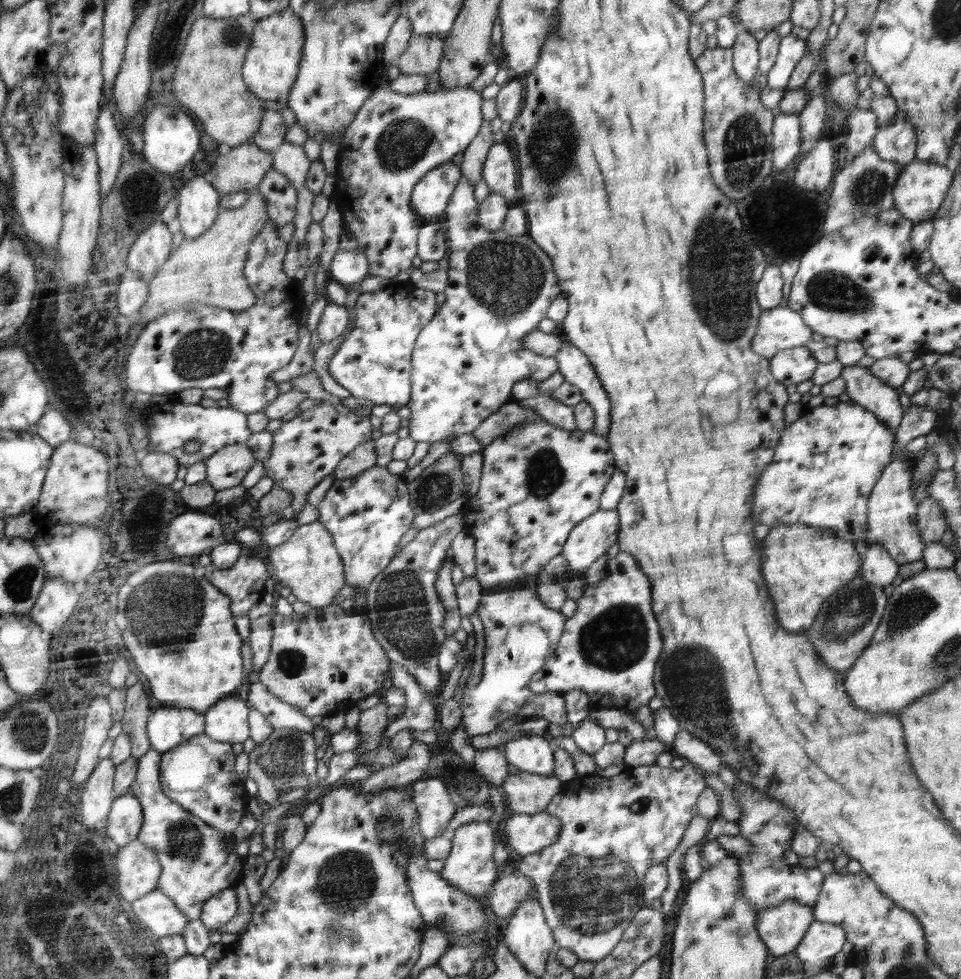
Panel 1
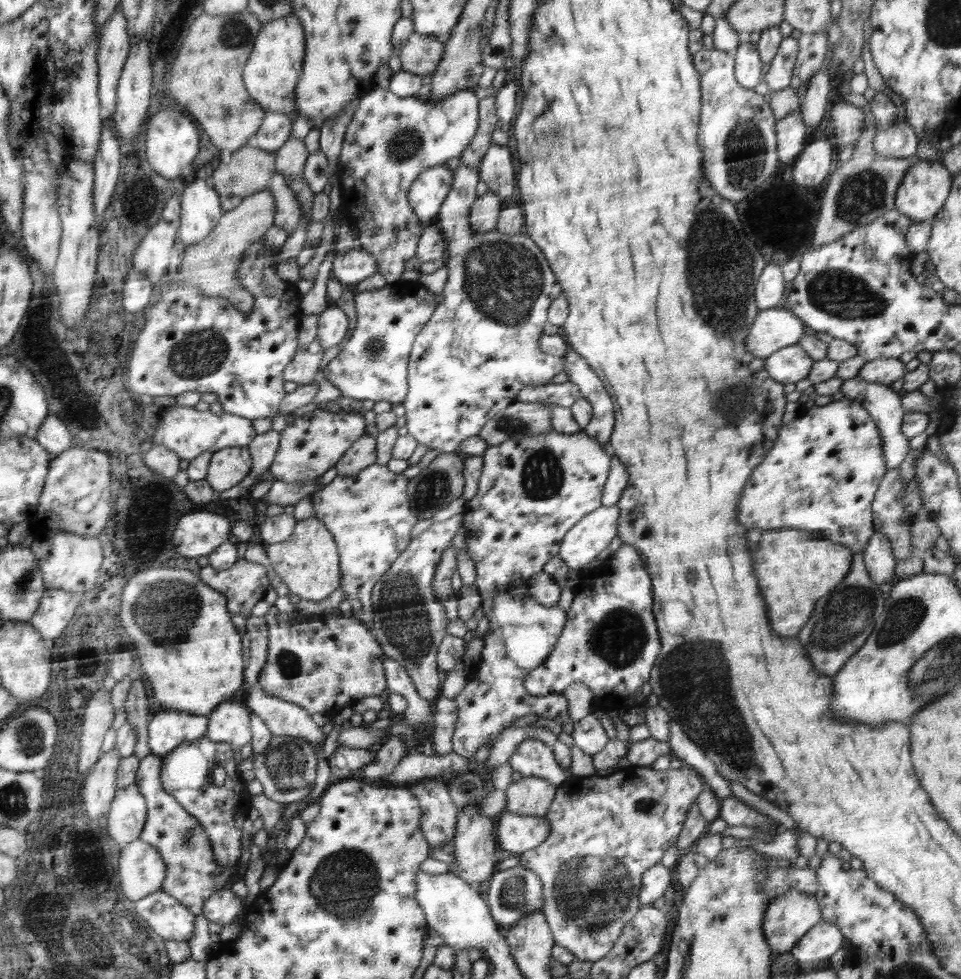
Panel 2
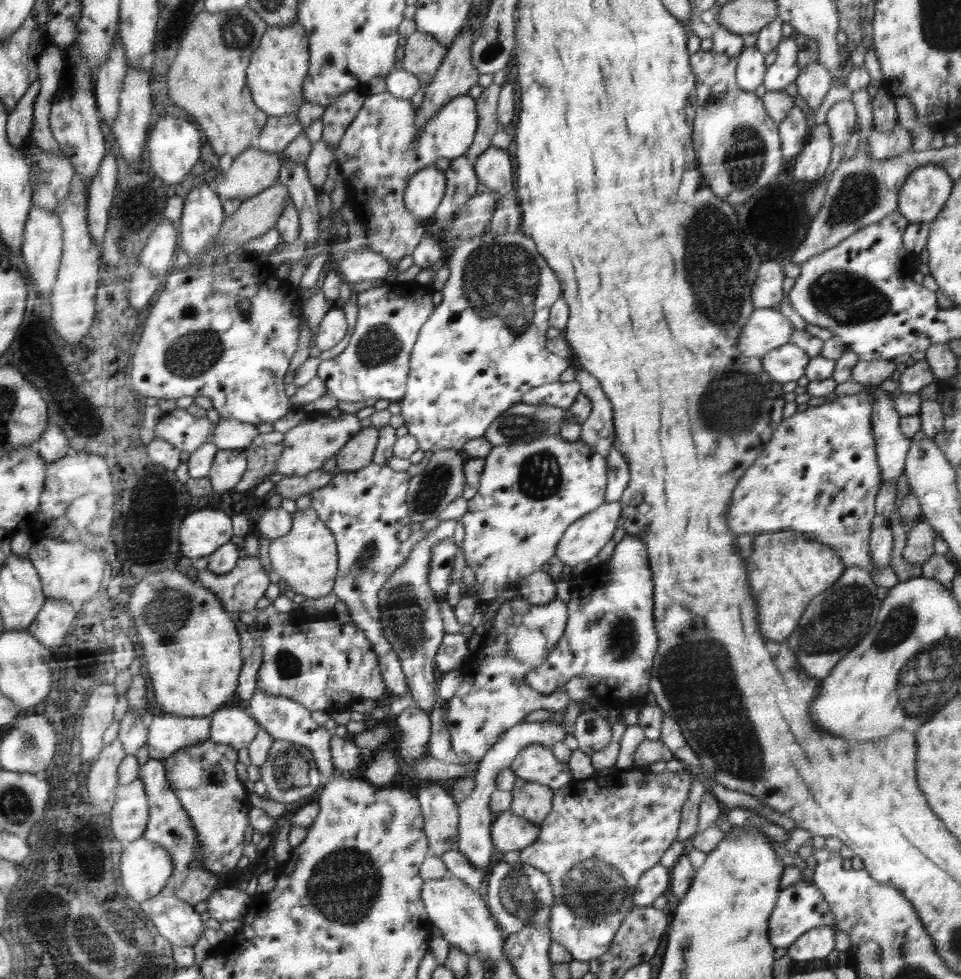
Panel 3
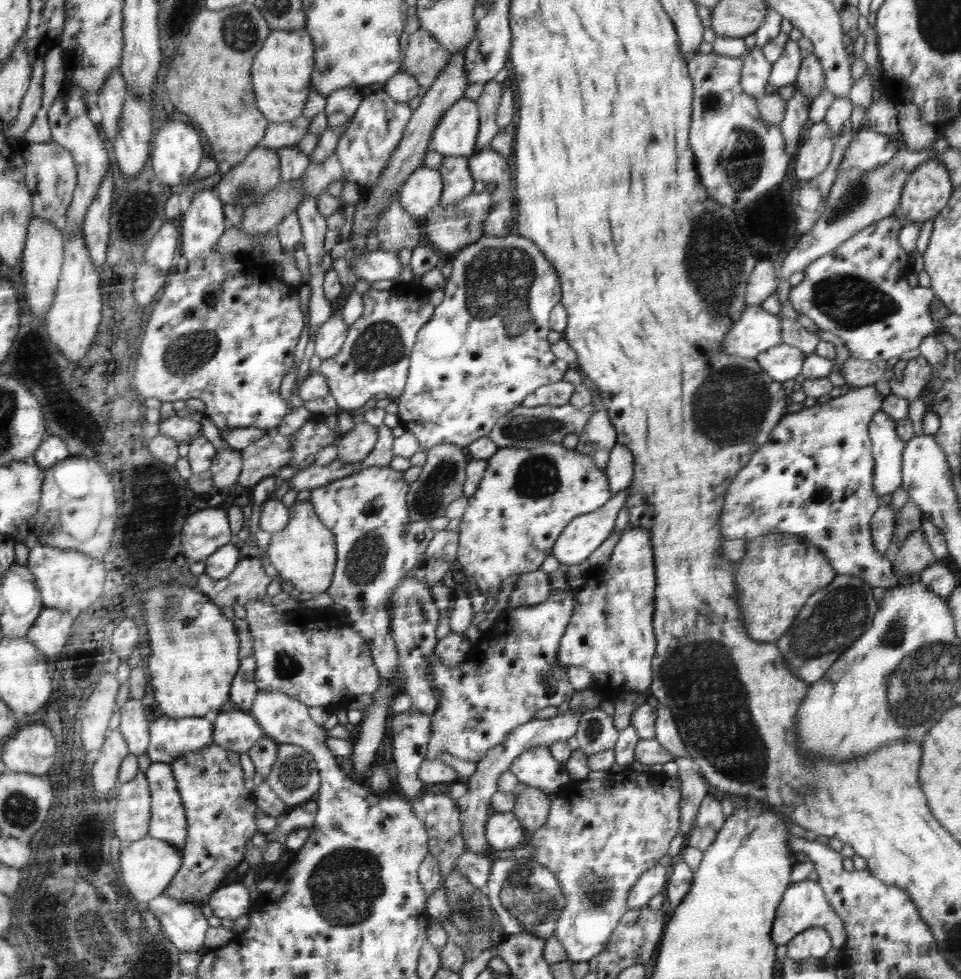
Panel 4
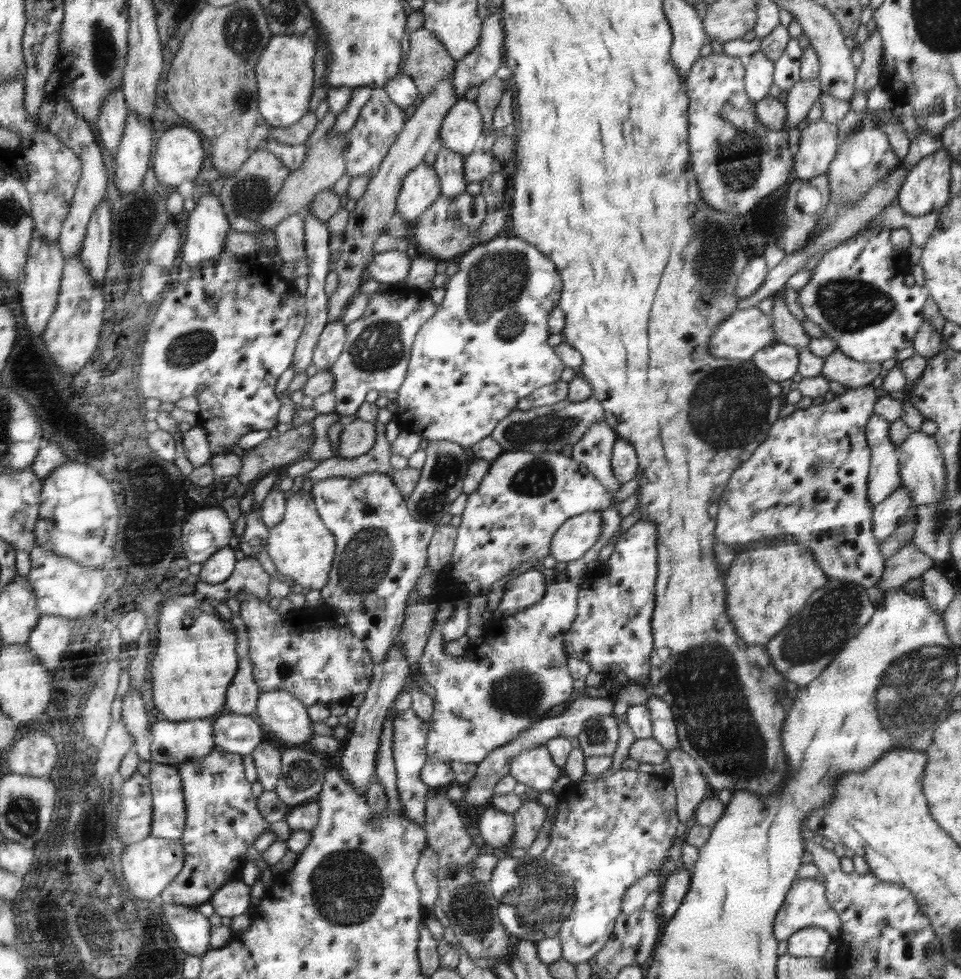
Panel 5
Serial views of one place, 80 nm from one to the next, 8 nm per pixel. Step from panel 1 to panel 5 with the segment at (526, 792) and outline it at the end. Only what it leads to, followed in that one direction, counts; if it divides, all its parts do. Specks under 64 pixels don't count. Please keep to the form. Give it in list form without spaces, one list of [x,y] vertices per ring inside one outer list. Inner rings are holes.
[[[536,794],[532,797],[524,798],[523,805],[513,815],[516,829],[512,841],[509,842],[510,850],[513,848],[529,848],[536,840],[544,820],[546,820],[546,810],[544,805],[538,804]]]

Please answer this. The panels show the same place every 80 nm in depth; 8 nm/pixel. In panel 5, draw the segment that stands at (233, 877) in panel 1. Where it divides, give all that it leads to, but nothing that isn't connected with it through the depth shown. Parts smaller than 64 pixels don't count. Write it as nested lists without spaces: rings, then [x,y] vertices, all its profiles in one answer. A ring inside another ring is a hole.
[[[154,763],[147,777],[153,795],[151,835],[156,838],[179,839],[184,836],[188,811],[177,766]]]

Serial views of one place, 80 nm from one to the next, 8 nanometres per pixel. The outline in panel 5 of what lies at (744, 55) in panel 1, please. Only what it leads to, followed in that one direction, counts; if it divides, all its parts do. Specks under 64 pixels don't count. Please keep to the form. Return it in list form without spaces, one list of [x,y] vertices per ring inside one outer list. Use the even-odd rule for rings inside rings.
[[[762,51],[745,59],[745,90],[749,98],[758,102],[769,96],[770,86],[773,83],[774,61],[768,59]]]

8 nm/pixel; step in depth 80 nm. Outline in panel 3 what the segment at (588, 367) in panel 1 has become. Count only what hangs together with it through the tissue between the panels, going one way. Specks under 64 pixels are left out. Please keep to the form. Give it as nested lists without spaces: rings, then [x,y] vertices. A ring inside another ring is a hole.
[[[574,358],[578,376],[576,382],[580,387],[580,392],[591,400],[591,413],[580,425],[581,435],[588,447],[594,452],[607,457],[616,437],[616,428],[613,426],[613,405],[609,401],[607,394],[602,390],[601,383],[593,374],[586,372]]]

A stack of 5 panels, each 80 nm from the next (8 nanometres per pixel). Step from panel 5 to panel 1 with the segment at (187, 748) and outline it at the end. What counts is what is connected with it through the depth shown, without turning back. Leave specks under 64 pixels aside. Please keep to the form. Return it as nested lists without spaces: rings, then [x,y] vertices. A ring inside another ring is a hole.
[[[161,706],[150,715],[147,736],[151,748],[161,754],[203,734],[205,715],[188,708]]]

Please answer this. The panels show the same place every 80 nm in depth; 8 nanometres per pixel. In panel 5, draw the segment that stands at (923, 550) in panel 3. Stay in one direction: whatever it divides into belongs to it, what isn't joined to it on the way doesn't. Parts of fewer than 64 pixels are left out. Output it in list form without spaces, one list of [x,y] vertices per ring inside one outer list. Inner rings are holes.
[[[909,542],[886,559],[882,576],[875,586],[884,593],[896,590],[908,580],[919,578],[929,568],[932,568],[934,563],[933,558],[926,556],[913,545],[913,542]]]

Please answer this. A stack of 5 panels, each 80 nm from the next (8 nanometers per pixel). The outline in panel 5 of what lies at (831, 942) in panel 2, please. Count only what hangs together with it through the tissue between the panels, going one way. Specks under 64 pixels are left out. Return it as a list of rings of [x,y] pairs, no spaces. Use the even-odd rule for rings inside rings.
[[[810,927],[798,930],[796,934],[787,940],[788,954],[793,957],[822,957],[832,937],[826,930],[818,927]]]

